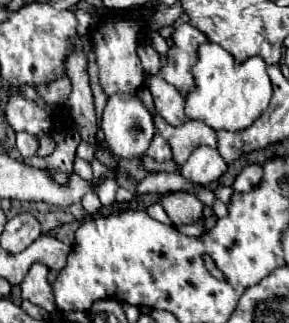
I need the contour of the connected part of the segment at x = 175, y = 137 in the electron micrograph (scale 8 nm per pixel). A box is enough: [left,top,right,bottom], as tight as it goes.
[154,116,216,166]

